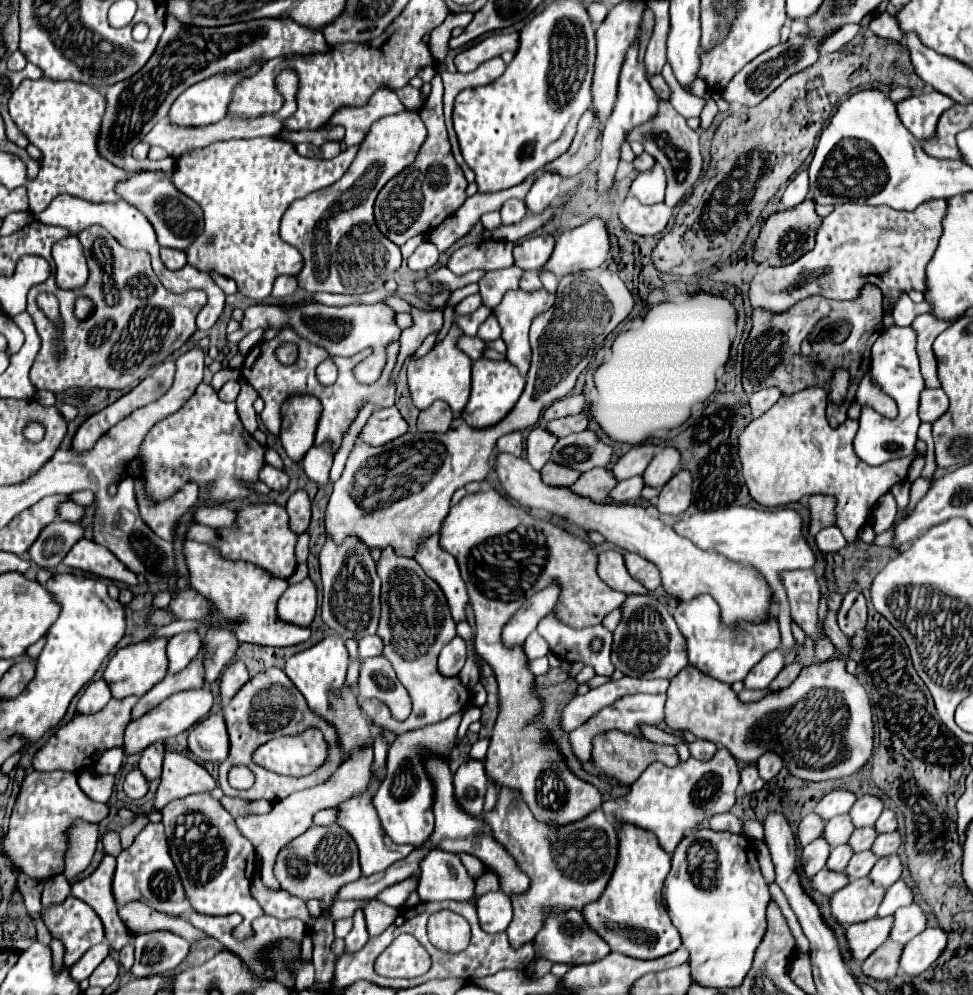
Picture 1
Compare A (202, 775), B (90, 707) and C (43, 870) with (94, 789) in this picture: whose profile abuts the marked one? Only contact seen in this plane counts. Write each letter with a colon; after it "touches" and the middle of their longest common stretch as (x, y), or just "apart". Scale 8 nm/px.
A: apart
B: apart
C: touches (86, 794)

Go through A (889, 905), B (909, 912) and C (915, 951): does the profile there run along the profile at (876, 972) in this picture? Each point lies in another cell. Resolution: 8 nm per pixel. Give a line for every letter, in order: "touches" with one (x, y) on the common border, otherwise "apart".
A: apart
B: touches (896, 941)
C: touches (900, 957)

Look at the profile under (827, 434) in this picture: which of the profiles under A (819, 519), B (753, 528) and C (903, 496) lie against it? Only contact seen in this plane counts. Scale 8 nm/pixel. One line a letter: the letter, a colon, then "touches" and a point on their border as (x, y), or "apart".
A: touches (834, 503)
B: touches (771, 508)
C: touches (897, 483)

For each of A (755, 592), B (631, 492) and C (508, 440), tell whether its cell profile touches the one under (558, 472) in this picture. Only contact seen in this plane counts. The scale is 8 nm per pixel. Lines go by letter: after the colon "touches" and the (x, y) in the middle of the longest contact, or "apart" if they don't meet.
A: touches (548, 484)
B: apart
C: apart

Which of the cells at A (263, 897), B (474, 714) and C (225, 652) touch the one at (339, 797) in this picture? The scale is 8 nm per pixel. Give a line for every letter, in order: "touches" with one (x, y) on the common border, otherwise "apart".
A: touches (267, 885)
B: apart
C: apart

